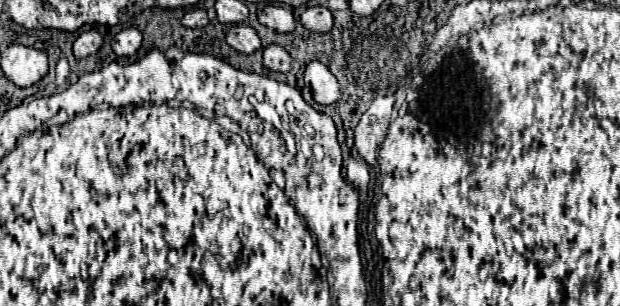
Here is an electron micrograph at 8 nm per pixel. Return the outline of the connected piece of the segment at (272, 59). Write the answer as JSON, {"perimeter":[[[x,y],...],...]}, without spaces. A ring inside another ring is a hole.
{"perimeter":[[[268,46],[264,50],[264,66],[274,72],[290,72],[292,70],[292,56],[282,46]]]}

